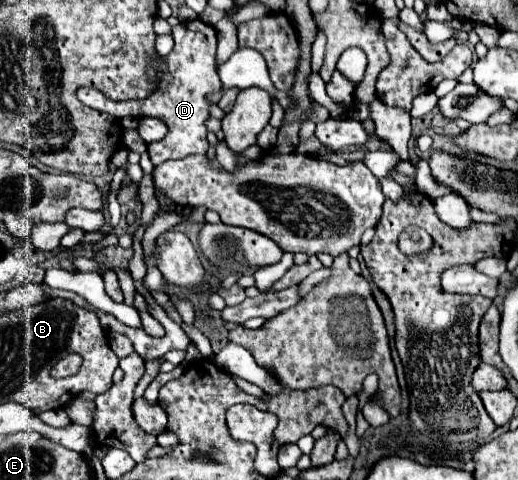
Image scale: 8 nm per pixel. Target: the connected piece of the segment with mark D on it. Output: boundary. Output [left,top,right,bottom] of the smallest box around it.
[78,20,224,166]

